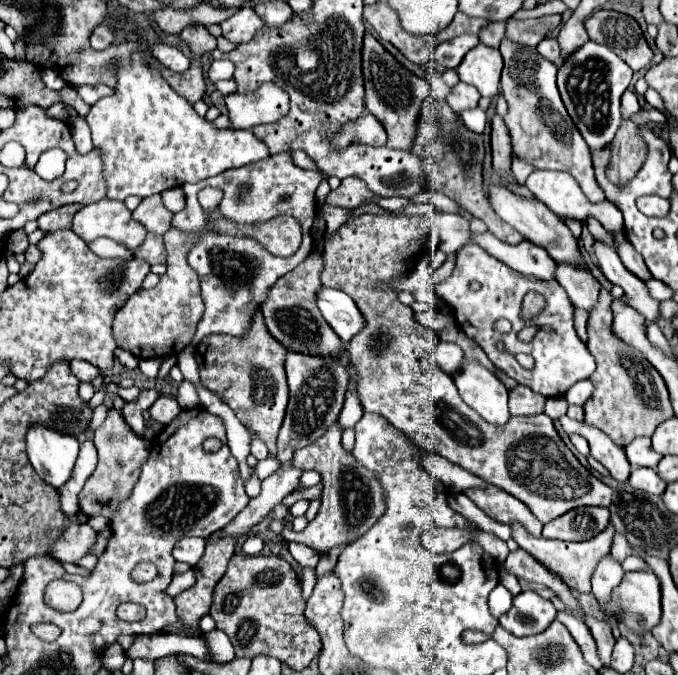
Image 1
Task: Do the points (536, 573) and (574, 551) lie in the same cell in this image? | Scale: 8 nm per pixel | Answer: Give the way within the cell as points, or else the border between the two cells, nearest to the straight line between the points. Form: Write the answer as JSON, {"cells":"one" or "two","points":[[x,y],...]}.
{"cells":"two","points":[[520,548],[531,552],[532,556],[535,556],[546,568],[560,575],[561,579],[570,587],[570,590],[576,594]]}

